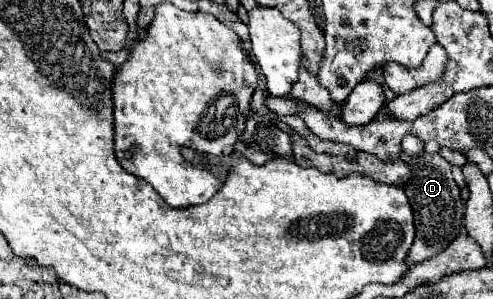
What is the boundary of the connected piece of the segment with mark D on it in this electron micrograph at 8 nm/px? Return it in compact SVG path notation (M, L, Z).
M422 151L420 155L410 159L408 167L410 167L410 179L404 185L404 193L410 199L414 211L416 239L406 261L408 265L416 265L446 249L460 235L464 203L460 199L460 187L452 177L452 165L440 153Z

